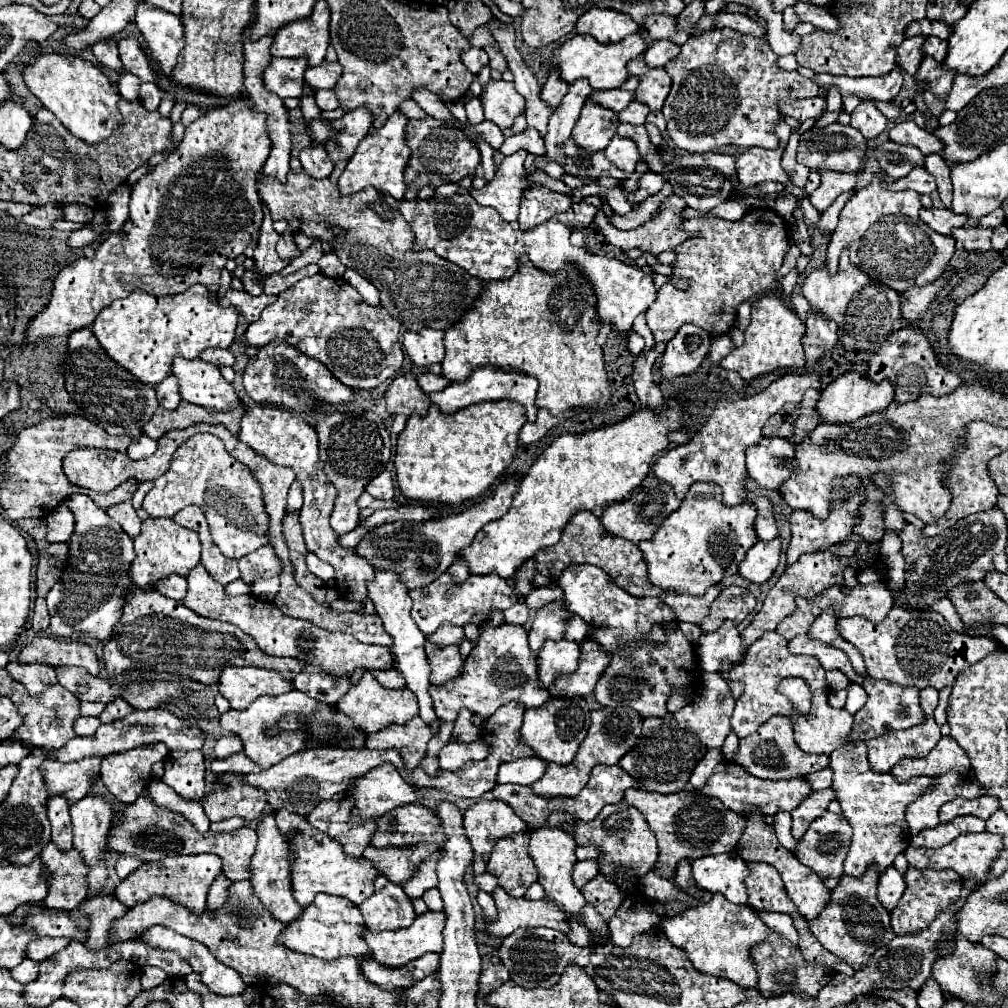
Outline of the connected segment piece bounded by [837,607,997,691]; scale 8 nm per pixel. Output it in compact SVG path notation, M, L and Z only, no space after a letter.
M893 607L889 617L881 623L871 623L863 617L847 617L837 621L837 631L845 641L855 645L865 659L867 673L873 679L887 679L901 687L953 687L957 675L965 667L975 665L997 649L997 641L991 637L971 637L955 633L949 623L937 611L905 611Z

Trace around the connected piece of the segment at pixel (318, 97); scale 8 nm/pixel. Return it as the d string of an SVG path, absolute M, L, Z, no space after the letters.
M317 91L315 93L315 101L317 101L317 105L325 111L333 111L333 109L337 109L339 107L339 101L337 101L337 95L333 93L333 91Z

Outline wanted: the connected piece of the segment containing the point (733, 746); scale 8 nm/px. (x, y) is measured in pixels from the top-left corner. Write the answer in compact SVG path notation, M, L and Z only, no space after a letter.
M735 733L727 735L725 743L723 743L723 755L729 759L729 761L735 761L735 755L737 755L737 747L739 747L739 737Z

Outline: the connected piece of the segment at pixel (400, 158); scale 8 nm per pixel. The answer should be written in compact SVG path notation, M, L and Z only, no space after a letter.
M395 113L389 117L389 121L375 133L369 133L359 147L355 149L355 155L349 159L345 171L339 177L339 193L347 195L347 193L355 193L361 191L369 185L381 189L383 193L387 193L389 197L393 197L395 201L401 201L407 187L403 181L403 171L405 165L409 161L409 147L405 143L405 123L407 117L403 113Z

